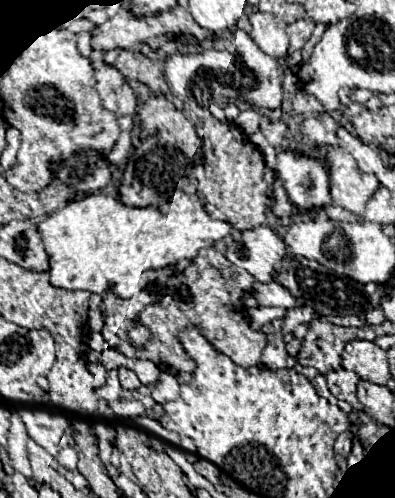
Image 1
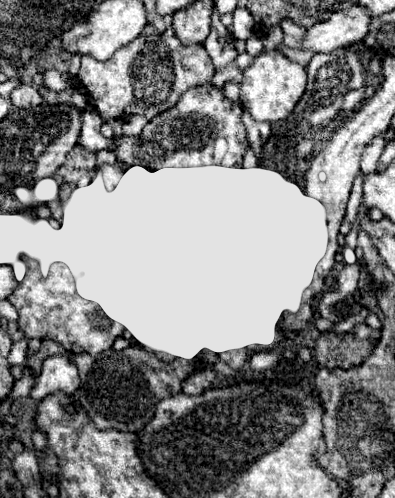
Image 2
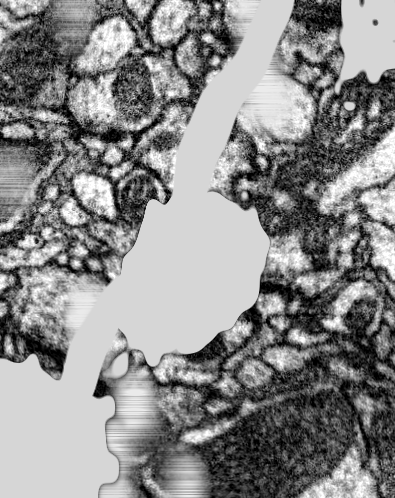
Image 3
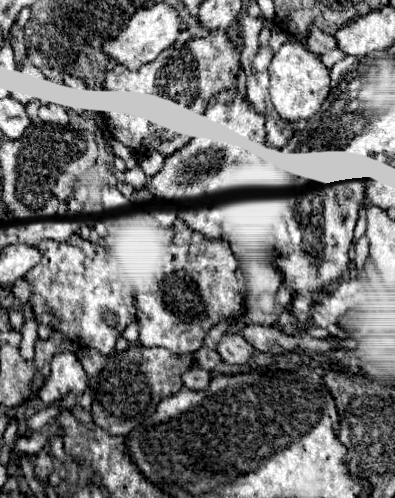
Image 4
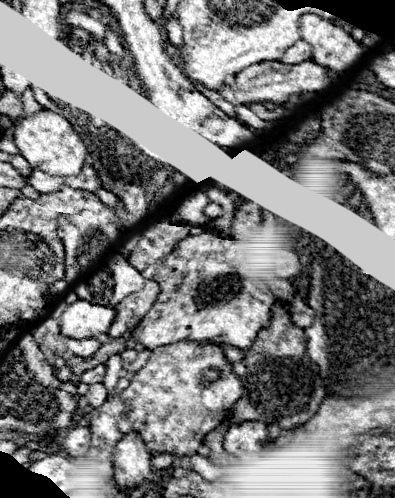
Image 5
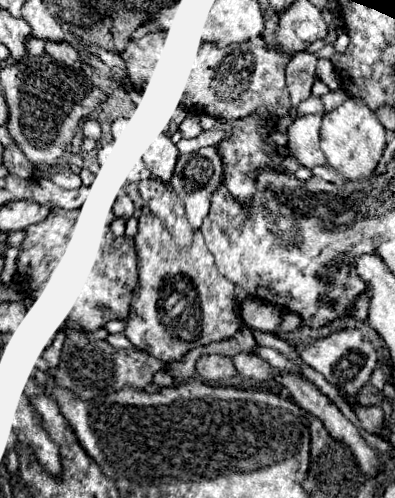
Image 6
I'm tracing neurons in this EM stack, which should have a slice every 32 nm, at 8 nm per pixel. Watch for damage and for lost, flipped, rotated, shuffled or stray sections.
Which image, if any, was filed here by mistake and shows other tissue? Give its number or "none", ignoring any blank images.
1

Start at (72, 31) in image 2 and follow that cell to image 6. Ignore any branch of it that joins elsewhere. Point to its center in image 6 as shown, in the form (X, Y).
(232, 17)

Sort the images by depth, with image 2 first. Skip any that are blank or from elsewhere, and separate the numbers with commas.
2, 5, 4, 3, 6

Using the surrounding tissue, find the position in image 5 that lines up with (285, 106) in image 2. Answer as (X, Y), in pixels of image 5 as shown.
(75, 142)

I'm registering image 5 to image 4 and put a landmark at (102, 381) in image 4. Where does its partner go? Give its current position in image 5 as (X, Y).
(265, 405)

